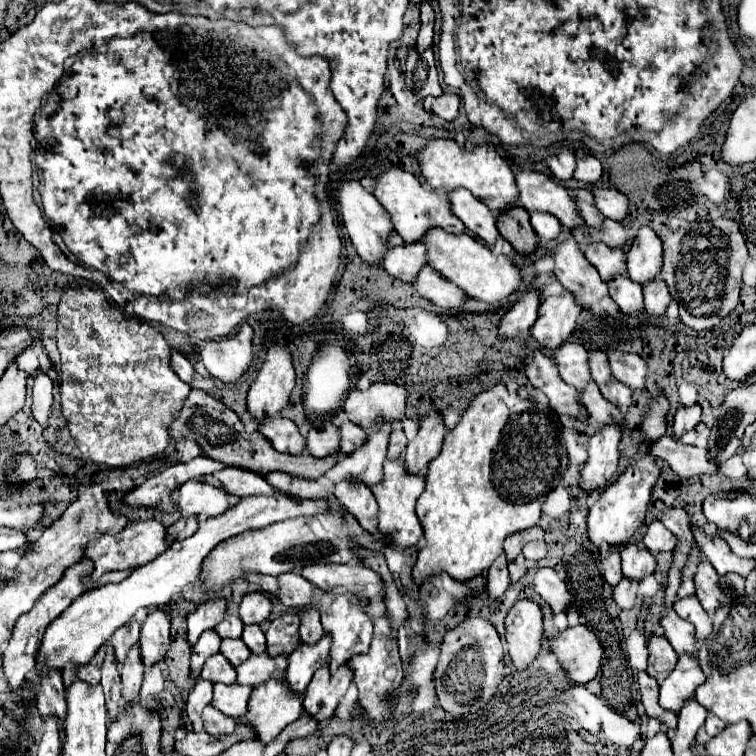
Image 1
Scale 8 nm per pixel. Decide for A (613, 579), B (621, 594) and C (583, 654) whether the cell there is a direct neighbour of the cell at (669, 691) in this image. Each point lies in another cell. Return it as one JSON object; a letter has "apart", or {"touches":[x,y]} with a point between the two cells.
{"A":"apart","B":"apart","C":"apart"}

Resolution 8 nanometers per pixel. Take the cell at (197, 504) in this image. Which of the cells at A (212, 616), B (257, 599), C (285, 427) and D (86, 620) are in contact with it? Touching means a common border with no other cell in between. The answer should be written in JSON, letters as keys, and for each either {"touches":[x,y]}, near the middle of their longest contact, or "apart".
{"A":"apart","B":"apart","C":"apart","D":{"touches":[216,514]}}

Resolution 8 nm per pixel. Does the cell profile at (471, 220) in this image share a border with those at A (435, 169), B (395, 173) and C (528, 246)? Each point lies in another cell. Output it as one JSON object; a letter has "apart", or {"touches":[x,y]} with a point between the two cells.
{"A":{"touches":[467,190]},"B":{"touches":[455,213]},"C":{"touches":[497,227]}}

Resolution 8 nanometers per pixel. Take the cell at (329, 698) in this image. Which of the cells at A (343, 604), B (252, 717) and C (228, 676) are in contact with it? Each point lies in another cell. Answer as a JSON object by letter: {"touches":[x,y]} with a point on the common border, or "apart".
{"A":{"touches":[336,670]},"B":{"touches":[301,704]},"C":"apart"}

